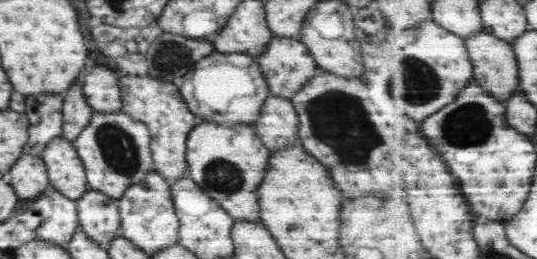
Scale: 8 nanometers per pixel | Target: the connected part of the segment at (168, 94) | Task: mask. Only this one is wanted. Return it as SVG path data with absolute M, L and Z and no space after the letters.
M120 73L121 112L142 121L150 132L150 150L153 160L153 172L164 177L170 186L172 182L187 173L185 158L188 134L197 126L199 119L189 109L180 96L180 90L174 83L147 75L129 75Z

